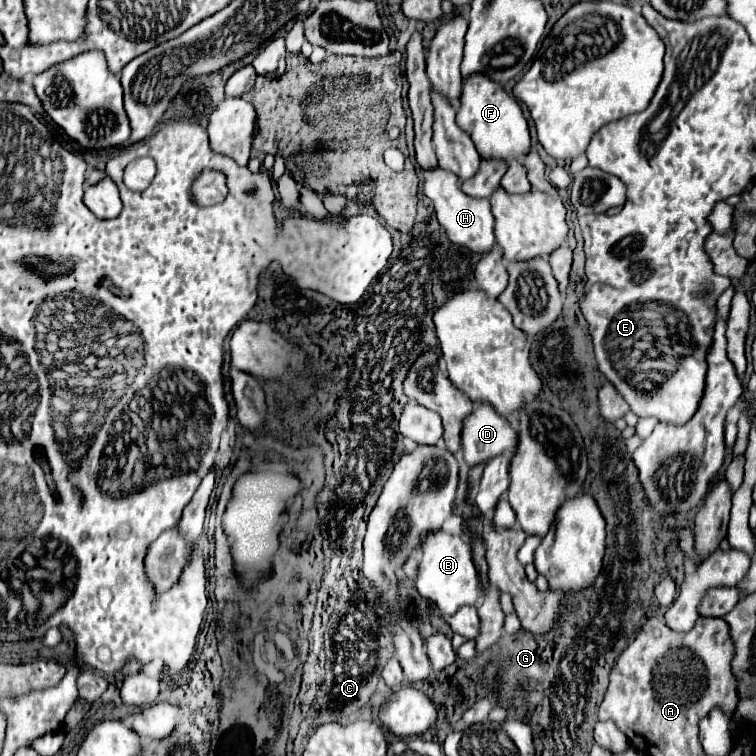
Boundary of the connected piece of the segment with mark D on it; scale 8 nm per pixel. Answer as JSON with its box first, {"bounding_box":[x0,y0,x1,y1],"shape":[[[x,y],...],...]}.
{"bounding_box":[462,406,516,466],"shape":[[[474,406],[462,428],[462,452],[468,466],[488,462],[502,452],[514,452],[516,432],[490,406]]]}

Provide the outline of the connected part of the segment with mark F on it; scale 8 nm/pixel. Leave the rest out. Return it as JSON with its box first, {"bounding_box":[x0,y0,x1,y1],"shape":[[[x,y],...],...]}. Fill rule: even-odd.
{"bounding_box":[456,74,530,158],"shape":[[[472,74],[464,80],[460,106],[456,110],[456,122],[462,130],[466,130],[476,150],[482,158],[522,158],[530,150],[530,134],[528,124],[522,114],[520,104],[508,96],[508,92],[494,80],[486,78],[486,74]]]}

